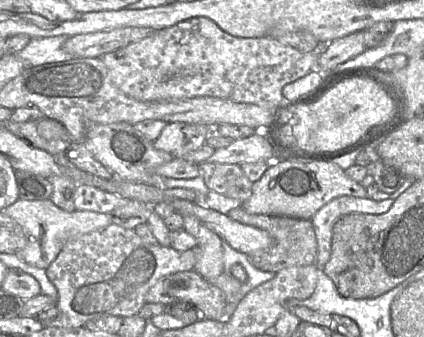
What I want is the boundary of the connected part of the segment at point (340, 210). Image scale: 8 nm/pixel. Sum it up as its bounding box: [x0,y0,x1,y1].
[311,196,394,269]

